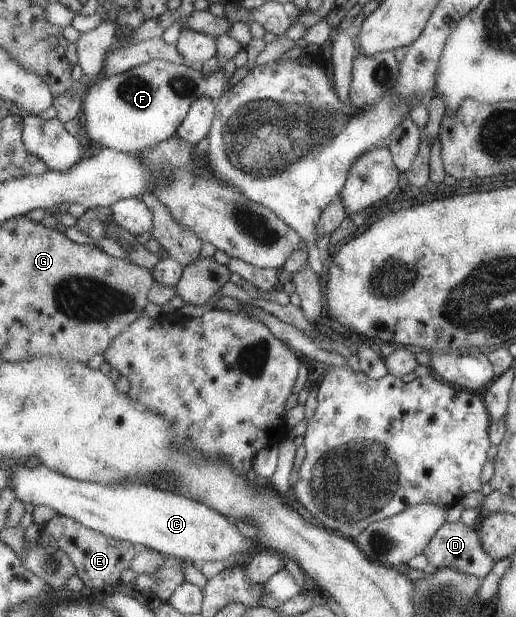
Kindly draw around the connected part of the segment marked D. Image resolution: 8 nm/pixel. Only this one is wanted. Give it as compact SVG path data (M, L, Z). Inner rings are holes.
M444 522L422 551L429 569L448 566L482 579L495 561L483 549L474 527L462 522Z

